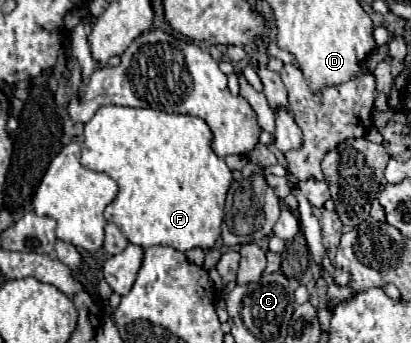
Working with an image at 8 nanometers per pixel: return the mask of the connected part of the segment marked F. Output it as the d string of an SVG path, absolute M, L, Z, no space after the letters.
M119 105L101 107L93 119L85 123L81 165L91 171L109 175L119 185L117 197L105 209L105 219L115 223L133 245L167 245L183 253L195 247L211 249L221 235L225 197L233 181L231 169L213 153L211 139L211 129L199 117Z

